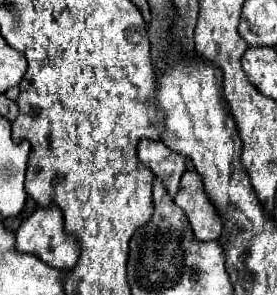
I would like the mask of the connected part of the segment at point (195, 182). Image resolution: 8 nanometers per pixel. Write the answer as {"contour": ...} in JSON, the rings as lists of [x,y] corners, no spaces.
{"contour":[[[186,170],[180,180],[180,190],[174,202],[184,210],[190,220],[194,238],[218,240],[222,236],[222,218],[208,198],[202,176],[196,170]]]}

